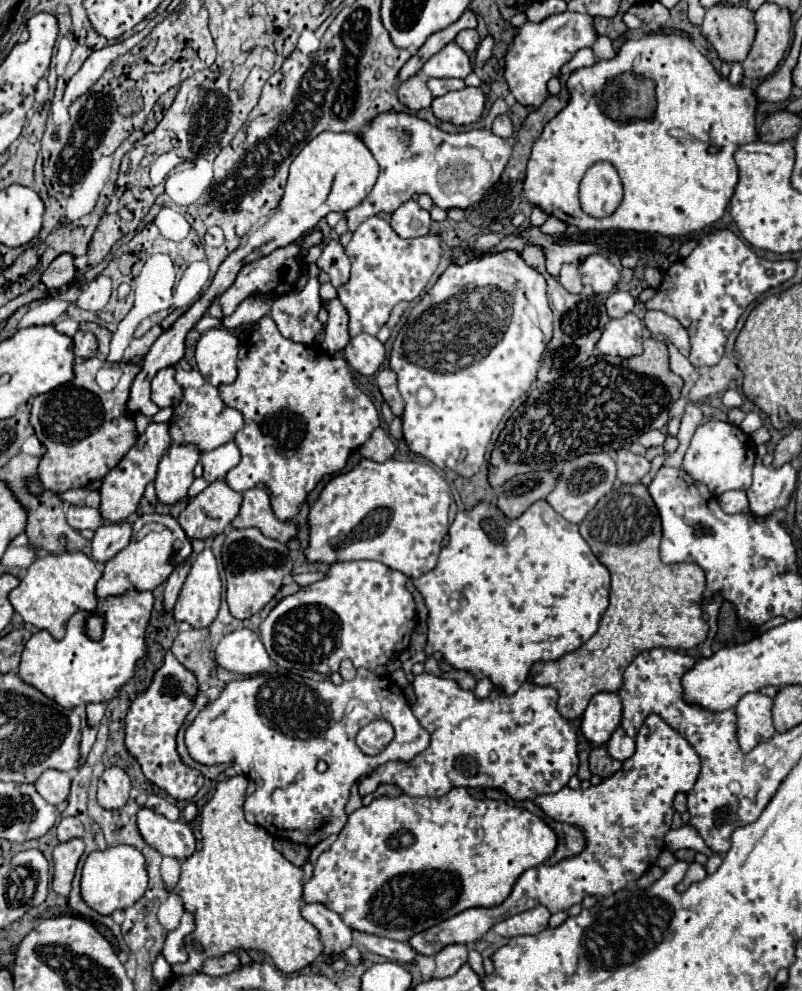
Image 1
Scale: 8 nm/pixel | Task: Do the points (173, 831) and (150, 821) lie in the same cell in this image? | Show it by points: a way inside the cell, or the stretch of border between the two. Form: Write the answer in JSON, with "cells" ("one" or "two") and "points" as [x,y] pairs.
{"cells":"one","points":[[169,826]]}

